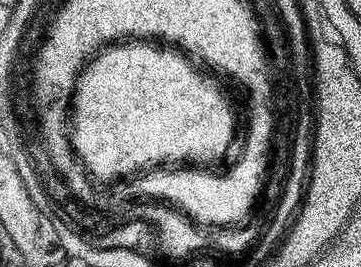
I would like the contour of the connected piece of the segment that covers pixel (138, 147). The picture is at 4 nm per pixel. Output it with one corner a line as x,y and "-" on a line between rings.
124,42
114,44
100,53
97,53
89,64
79,74
75,83
72,102
72,141
74,151
79,161
82,161
87,170
97,181
108,180
107,182
133,175
141,170
146,170
163,164
178,164
180,160
190,160
192,164
199,164
204,158
212,158
220,154
231,142
235,141
234,135
234,112
229,98
224,94
221,86
212,78
196,70
179,51
162,50
148,42

